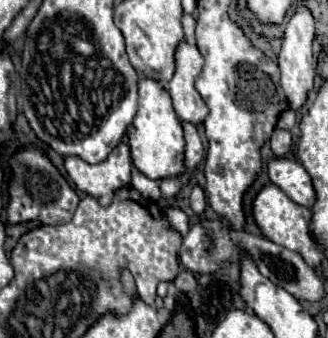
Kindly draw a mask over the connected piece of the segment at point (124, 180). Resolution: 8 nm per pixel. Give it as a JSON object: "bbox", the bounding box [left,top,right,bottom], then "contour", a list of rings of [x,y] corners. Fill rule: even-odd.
{"bbox":[64,142,132,206],"contour":[[[120,142],[104,162],[88,164],[80,156],[68,156],[64,164],[74,184],[96,198],[102,206],[112,202],[116,190],[130,186],[132,160],[130,148],[124,142]]]}

